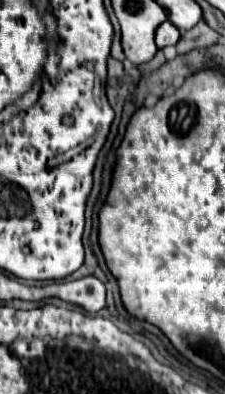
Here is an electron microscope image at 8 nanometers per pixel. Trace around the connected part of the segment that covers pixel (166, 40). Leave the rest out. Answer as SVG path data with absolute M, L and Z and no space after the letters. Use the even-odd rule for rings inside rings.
M168 20L162 22L162 24L158 26L158 30L156 30L156 46L158 46L158 48L172 46L172 44L178 42L178 38L180 38L178 28L176 28L174 24L170 24Z

